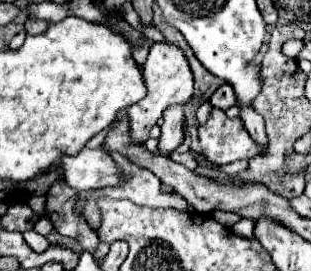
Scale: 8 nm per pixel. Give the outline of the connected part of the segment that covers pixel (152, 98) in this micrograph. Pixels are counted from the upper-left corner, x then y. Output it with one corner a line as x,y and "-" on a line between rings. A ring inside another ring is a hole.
170,41
154,43
150,47
150,55
148,55
146,63
142,65
142,77
148,87
148,95
142,101
138,101
126,109
128,117
130,117
130,129
132,129
130,137
136,143
144,143
148,139
150,129
158,123
158,119
162,117
166,107
170,107
174,103
186,103
194,93
194,75
188,65
188,59
184,55
184,51
178,45
172,45

